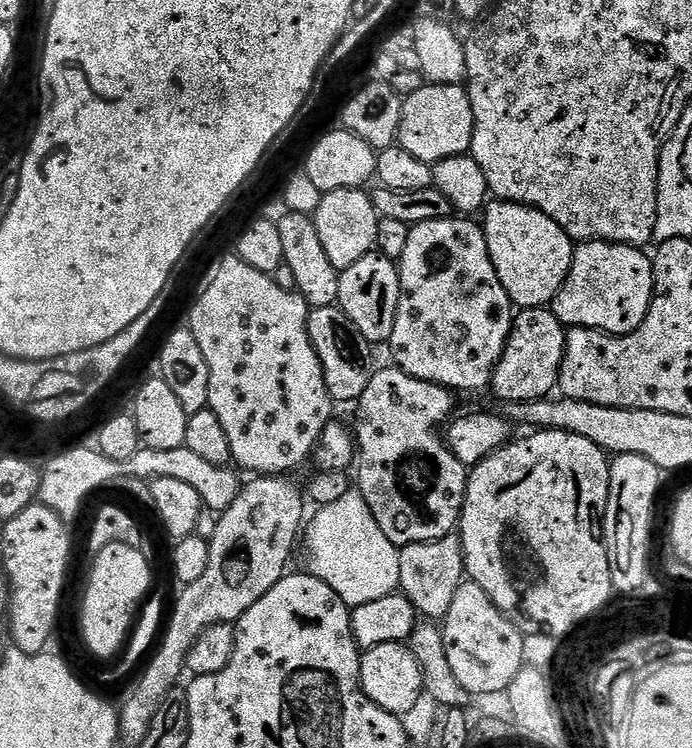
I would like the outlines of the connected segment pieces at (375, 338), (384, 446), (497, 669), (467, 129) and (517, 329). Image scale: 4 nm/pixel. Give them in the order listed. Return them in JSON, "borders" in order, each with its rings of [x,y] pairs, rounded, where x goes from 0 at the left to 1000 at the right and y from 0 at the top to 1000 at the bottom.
{"borders":[[[[539,334],[529,345],[517,345],[512,356],[491,364],[488,409],[523,441],[539,463],[559,461],[569,447],[569,425],[575,425],[578,408],[578,361],[574,349],[551,342]]],[[[562,489],[551,497],[549,493],[539,496],[535,512],[513,541],[512,576],[517,600],[517,627],[520,626],[517,656],[523,666],[529,666],[529,676],[535,676],[540,698],[552,703],[552,714],[558,714],[558,719],[564,719],[569,729],[627,725],[660,710],[676,654],[678,627],[668,618],[662,618],[662,612],[656,612],[637,579],[634,583],[627,574],[618,572],[624,567],[624,551],[652,548],[653,529],[655,525],[637,513],[598,505],[579,492]]],[[[681,778],[662,783],[662,794],[656,794],[656,805],[650,805],[650,816],[642,822],[639,844],[650,896],[656,896],[656,906],[662,906],[662,912],[668,912],[668,917],[682,933],[715,925],[733,926],[746,902],[759,892],[756,877],[759,846],[751,845],[750,837],[753,838],[741,825],[720,816],[720,810],[714,810],[714,805],[708,805],[708,794],[702,794],[702,789],[697,789],[697,783]]],[[[614,110],[604,120],[584,128],[584,147],[575,183],[577,197],[592,201],[598,211],[627,221],[639,211],[669,209],[685,184],[685,142],[669,111],[633,114]]],[[[792,412],[750,413],[740,429],[740,445],[731,457],[731,468],[711,496],[708,524],[728,540],[796,531],[809,512],[819,451],[815,432]]]]}

